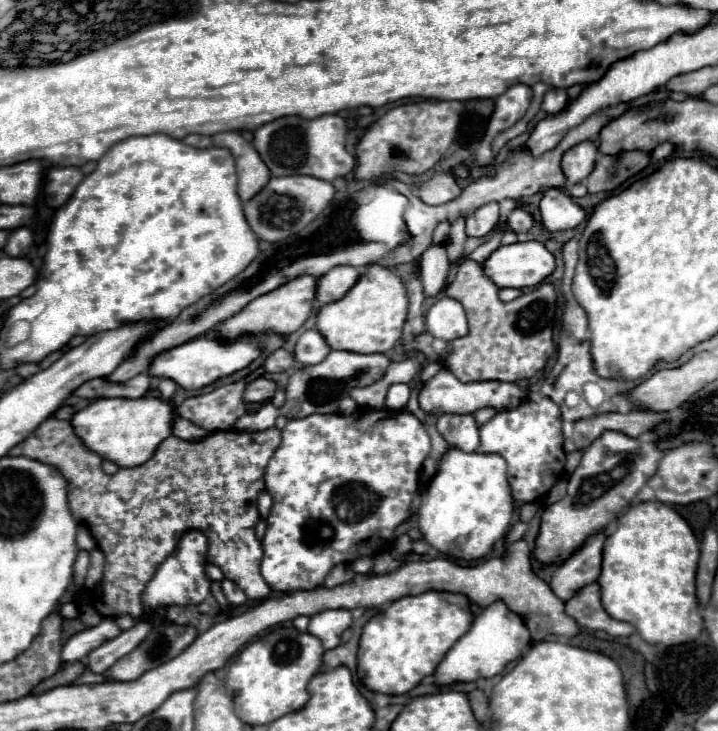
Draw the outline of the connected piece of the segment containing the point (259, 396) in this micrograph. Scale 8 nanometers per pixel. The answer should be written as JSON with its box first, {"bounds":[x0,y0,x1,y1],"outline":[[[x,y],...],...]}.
{"bounds":[244,377,276,403],"outline":[[[258,377],[254,381],[250,381],[244,389],[244,401],[246,403],[252,403],[252,401],[258,401],[258,403],[264,403],[268,399],[272,399],[276,391],[276,383],[274,381],[268,381],[264,377]]]}

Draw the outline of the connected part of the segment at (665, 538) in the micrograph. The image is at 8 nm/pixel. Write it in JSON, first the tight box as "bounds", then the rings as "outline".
{"bounds":[598,501,702,647],"outline":[[[660,501],[640,503],[620,517],[618,529],[606,539],[602,575],[598,579],[602,589],[602,605],[610,617],[626,621],[636,627],[646,643],[664,643],[668,647],[698,639],[702,631],[700,601],[696,595],[696,569],[700,559],[700,545],[690,525],[670,507]]]}

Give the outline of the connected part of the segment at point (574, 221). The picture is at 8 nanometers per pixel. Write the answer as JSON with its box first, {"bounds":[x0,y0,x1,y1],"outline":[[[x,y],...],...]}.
{"bounds":[540,189,586,231],"outline":[[[558,189],[544,193],[544,199],[540,201],[540,213],[548,231],[574,229],[586,219],[584,207],[578,205],[568,193],[560,193]]]}

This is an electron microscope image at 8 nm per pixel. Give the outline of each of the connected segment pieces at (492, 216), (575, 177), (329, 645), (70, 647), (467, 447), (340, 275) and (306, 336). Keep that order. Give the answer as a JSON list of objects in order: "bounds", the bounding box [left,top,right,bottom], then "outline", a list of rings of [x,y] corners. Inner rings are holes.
[{"bounds":[466,201,500,237],"outline":[[[496,201],[482,205],[466,219],[466,235],[468,237],[484,237],[494,229],[498,219],[500,219],[500,209],[498,209]]]},{"bounds":[562,141,598,185],"outline":[[[582,141],[580,145],[574,145],[572,149],[568,149],[568,153],[564,153],[562,169],[564,169],[564,175],[568,177],[568,185],[584,181],[588,173],[592,173],[596,153],[598,153],[598,147],[594,141]]]},{"bounds":[308,609,352,649],"outline":[[[326,609],[310,617],[308,633],[318,637],[324,649],[334,649],[340,645],[340,635],[350,627],[352,613],[348,609]]]},{"bounds":[62,619,118,663],"outline":[[[104,619],[100,625],[90,627],[86,631],[80,631],[76,635],[72,635],[64,649],[62,649],[62,661],[64,663],[72,663],[72,661],[80,661],[84,659],[92,649],[100,647],[104,641],[110,641],[118,635],[118,625],[112,619]]]},{"bounds":[436,413,480,453],"outline":[[[444,413],[444,415],[438,417],[436,427],[442,433],[442,437],[450,445],[456,445],[458,449],[464,449],[464,451],[472,453],[480,445],[478,425],[476,425],[474,415],[450,415],[450,413]]]},{"bounds":[316,265,364,307],"outline":[[[346,265],[346,267],[336,267],[336,269],[328,271],[326,275],[322,275],[318,279],[316,305],[322,307],[322,305],[342,299],[356,285],[356,281],[362,277],[362,273],[364,273],[364,269]]]},{"bounds":[294,329,330,365],"outline":[[[310,329],[306,333],[300,335],[298,343],[296,343],[296,353],[294,357],[302,363],[302,365],[316,365],[320,363],[326,355],[330,353],[330,347],[326,345],[324,337],[316,331]]]}]

